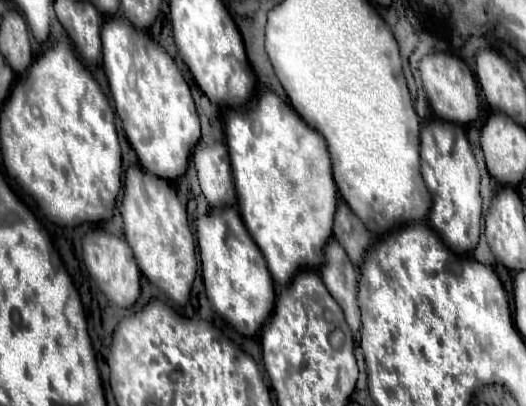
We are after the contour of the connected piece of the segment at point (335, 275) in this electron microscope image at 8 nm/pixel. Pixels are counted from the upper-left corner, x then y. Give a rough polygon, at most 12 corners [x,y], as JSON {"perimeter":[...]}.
{"perimeter":[[337,240],[325,248],[319,270],[341,306],[349,330],[361,328],[357,268]]}

